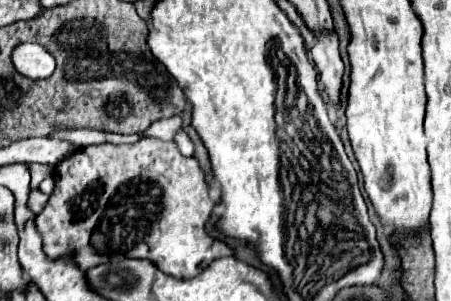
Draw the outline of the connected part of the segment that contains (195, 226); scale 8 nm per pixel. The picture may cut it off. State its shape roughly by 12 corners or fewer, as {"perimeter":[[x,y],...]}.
{"perimeter":[[176,143],[88,145],[36,217],[84,271],[234,255]]}

